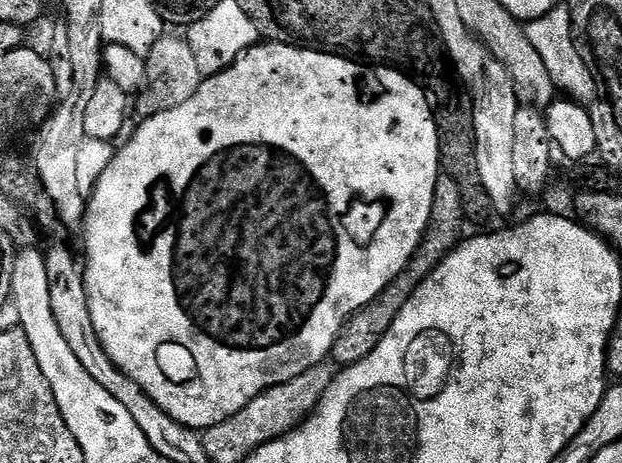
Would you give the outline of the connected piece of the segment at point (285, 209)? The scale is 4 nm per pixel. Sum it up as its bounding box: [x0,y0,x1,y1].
[83,42,441,430]

